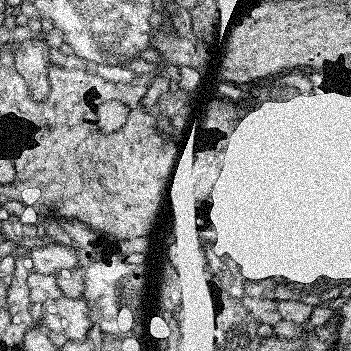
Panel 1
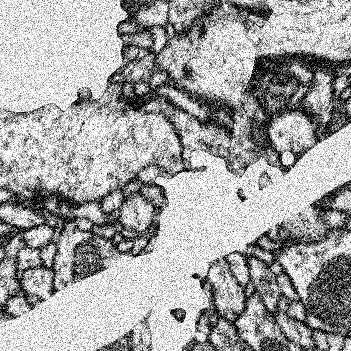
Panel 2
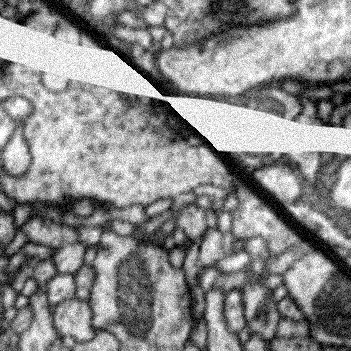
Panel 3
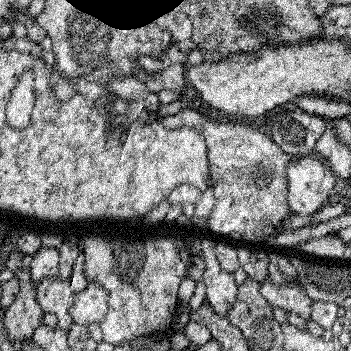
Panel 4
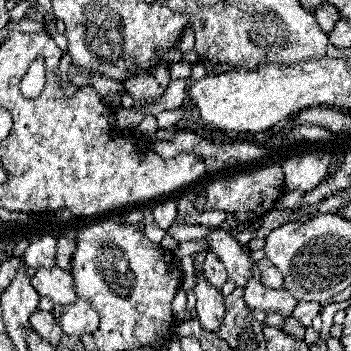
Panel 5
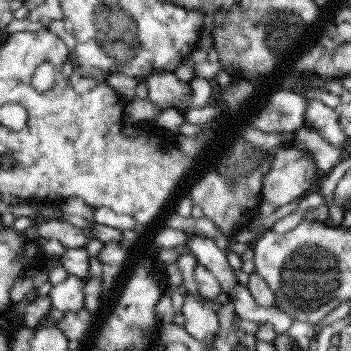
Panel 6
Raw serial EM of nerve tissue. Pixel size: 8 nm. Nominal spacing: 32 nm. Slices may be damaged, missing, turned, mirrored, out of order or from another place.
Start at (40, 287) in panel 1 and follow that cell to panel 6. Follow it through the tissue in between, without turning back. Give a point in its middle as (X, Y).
(69, 296)

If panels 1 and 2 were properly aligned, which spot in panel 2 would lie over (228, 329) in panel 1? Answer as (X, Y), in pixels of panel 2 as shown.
(263, 340)

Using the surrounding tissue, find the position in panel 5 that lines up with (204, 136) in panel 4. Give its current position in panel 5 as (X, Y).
(203, 158)

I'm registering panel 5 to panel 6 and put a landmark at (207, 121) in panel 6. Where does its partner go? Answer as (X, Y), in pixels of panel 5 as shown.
(178, 120)

